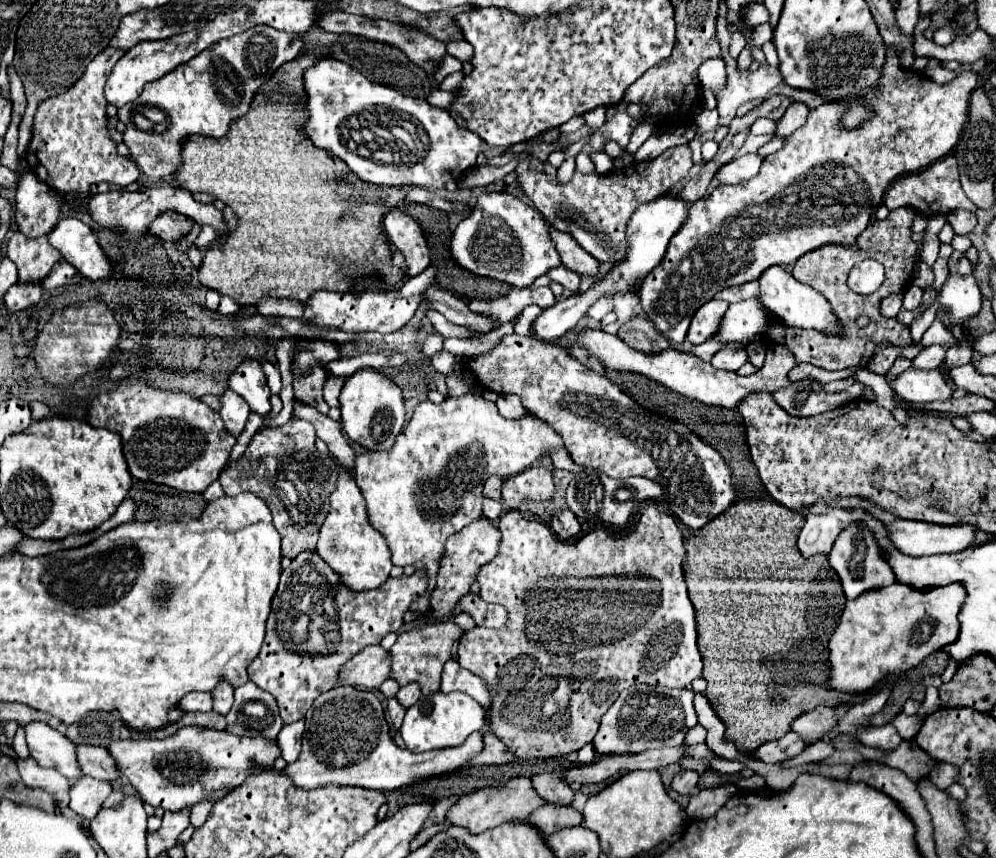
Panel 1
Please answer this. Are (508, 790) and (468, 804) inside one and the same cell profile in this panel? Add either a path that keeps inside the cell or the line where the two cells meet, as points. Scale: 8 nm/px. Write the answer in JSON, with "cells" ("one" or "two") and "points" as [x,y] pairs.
{"cells":"one","points":[[490,807]]}

